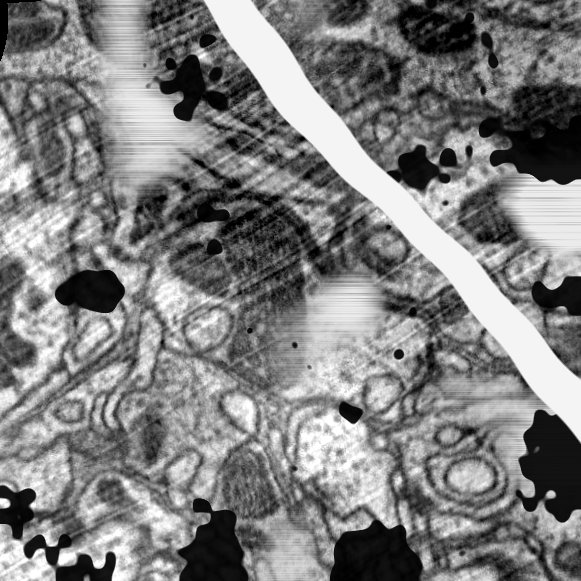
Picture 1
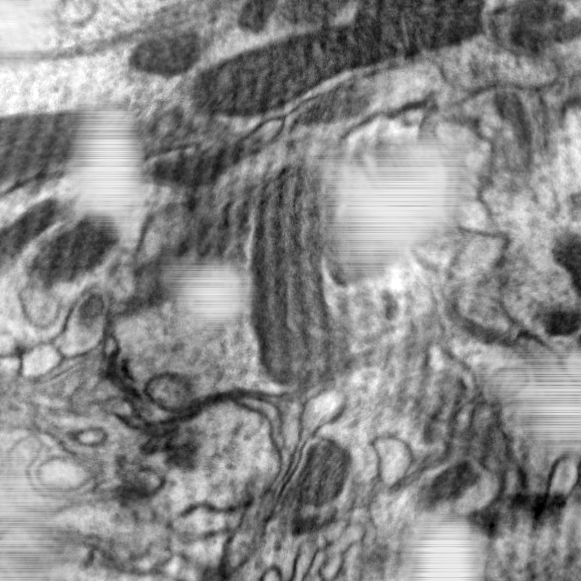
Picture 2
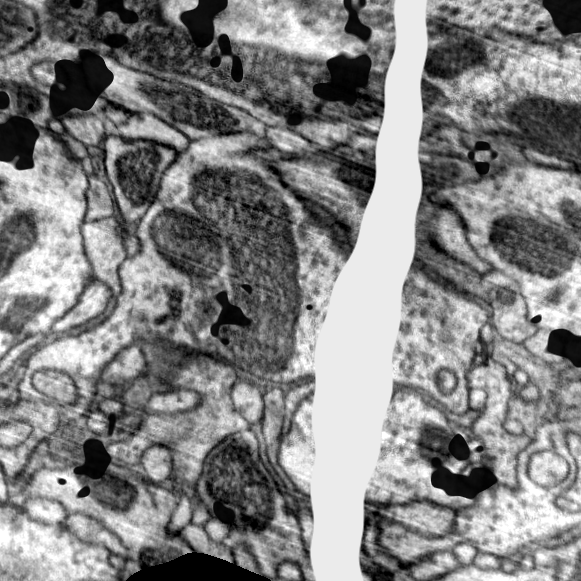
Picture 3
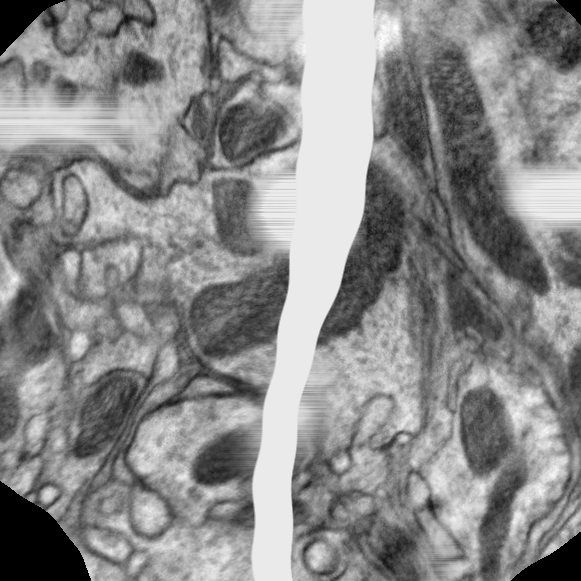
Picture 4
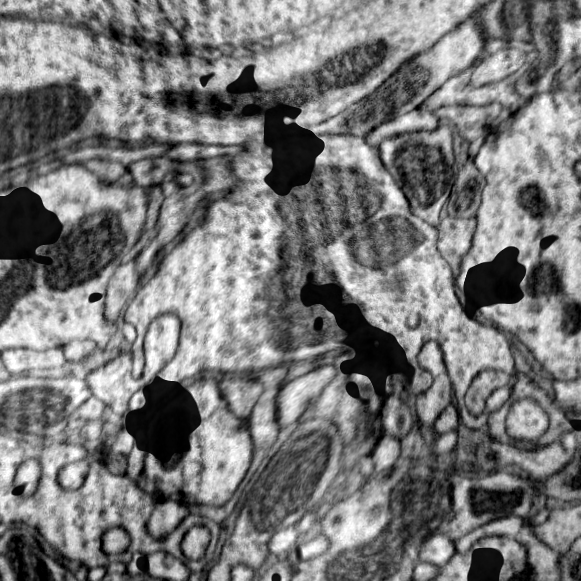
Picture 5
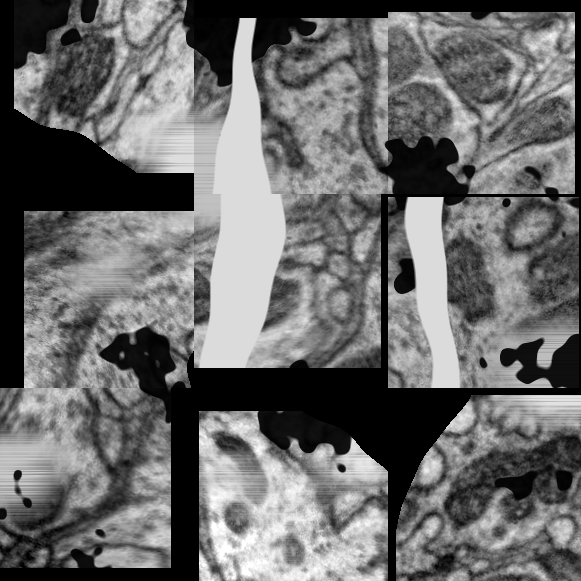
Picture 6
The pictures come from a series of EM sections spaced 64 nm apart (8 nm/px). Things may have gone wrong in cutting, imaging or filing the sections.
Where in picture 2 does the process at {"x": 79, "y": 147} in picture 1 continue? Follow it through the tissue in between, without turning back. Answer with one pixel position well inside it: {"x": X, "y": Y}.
{"x": 479, "y": 160}

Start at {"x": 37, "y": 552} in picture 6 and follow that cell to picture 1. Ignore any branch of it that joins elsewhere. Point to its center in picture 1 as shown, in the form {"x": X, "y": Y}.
{"x": 429, "y": 399}

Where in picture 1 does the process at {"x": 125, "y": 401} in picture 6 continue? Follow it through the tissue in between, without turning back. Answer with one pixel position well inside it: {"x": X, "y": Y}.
{"x": 241, "y": 410}

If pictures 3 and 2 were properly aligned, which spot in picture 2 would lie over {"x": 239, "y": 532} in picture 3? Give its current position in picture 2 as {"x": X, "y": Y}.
{"x": 308, "y": 535}

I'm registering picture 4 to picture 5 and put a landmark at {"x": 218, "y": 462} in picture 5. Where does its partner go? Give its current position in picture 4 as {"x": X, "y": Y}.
{"x": 163, "y": 440}

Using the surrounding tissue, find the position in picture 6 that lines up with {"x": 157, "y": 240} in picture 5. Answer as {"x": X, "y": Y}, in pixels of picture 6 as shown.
{"x": 210, "y": 240}

